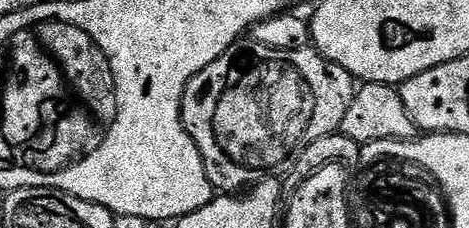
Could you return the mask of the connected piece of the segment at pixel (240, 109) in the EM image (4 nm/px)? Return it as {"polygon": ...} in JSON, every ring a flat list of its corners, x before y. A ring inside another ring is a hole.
{"polygon":[[237,41,225,54,217,57,217,61,213,61,205,69,201,69,201,73,197,73,197,77,193,77,189,81,183,94,183,127,189,133,189,137,193,137,197,149,201,153,205,173,209,177,212,188,219,193,239,193,244,190,243,183,254,185,261,179,286,176,291,166,298,161,299,154,309,145,313,145,313,141,326,135,336,134,345,113,349,110,349,105,353,105,356,90,357,81,348,71,341,69,341,65,333,65,333,61,329,61,311,47,296,51,282,51,281,49,265,49,265,45,257,45,250,41]]}

